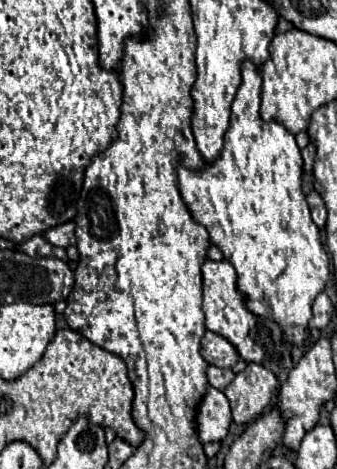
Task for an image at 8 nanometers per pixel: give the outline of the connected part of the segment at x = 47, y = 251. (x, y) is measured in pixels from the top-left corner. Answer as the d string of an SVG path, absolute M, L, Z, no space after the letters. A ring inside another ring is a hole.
M33 235L33 239L27 239L25 243L17 245L17 249L25 251L27 255L37 255L37 257L57 257L57 259L61 259L61 261L67 259L65 249L49 245L41 235Z

